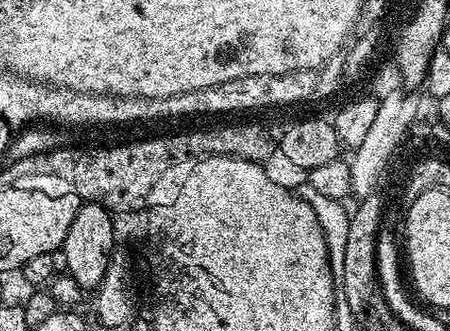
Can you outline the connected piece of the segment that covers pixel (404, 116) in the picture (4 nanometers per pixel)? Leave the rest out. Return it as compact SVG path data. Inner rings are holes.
M387 61L376 73L376 77L370 83L371 90L380 90L384 95L378 99L382 102L382 109L378 109L380 113L376 113L375 120L371 124L362 143L353 150L353 157L350 157L349 164L351 169L351 187L352 193L357 198L364 198L373 194L381 177L382 169L387 168L391 162L386 158L386 153L390 153L394 149L394 143L398 143L404 127L410 119L418 119L420 112L420 99L412 94L415 92L406 91L406 86L401 77L396 64ZM408 92L408 93L404 93Z

